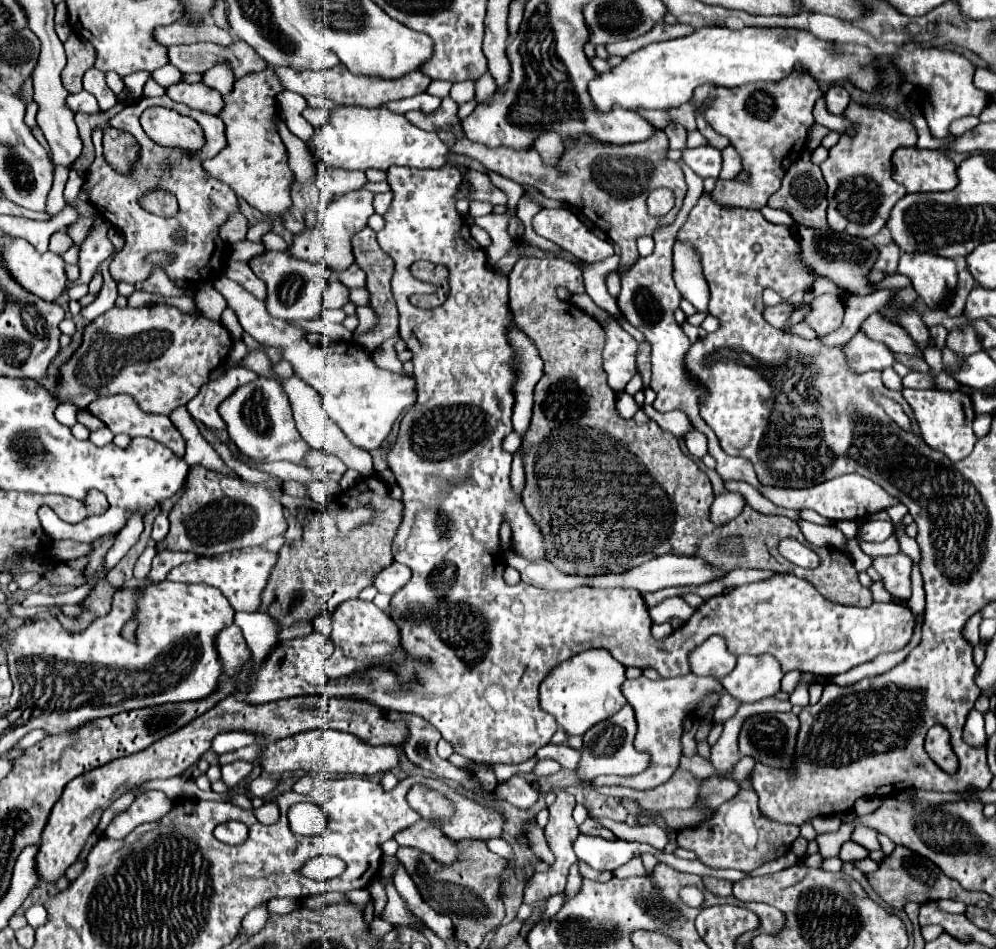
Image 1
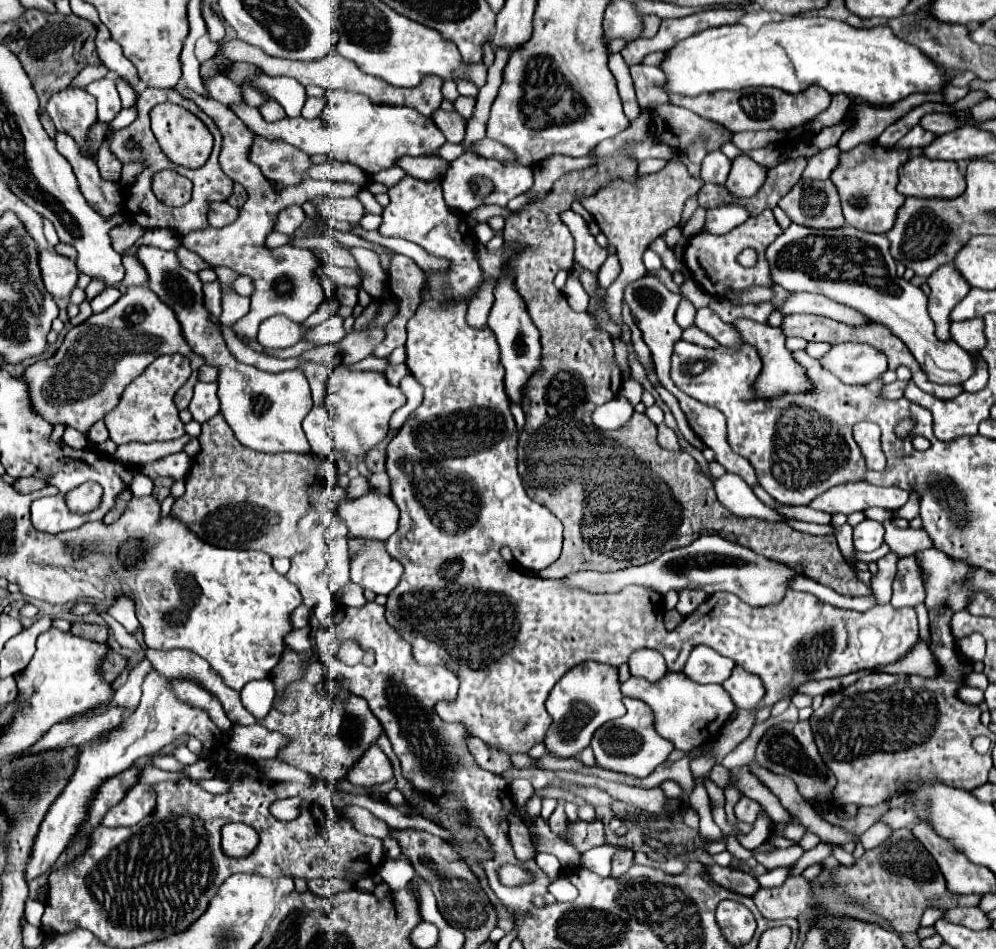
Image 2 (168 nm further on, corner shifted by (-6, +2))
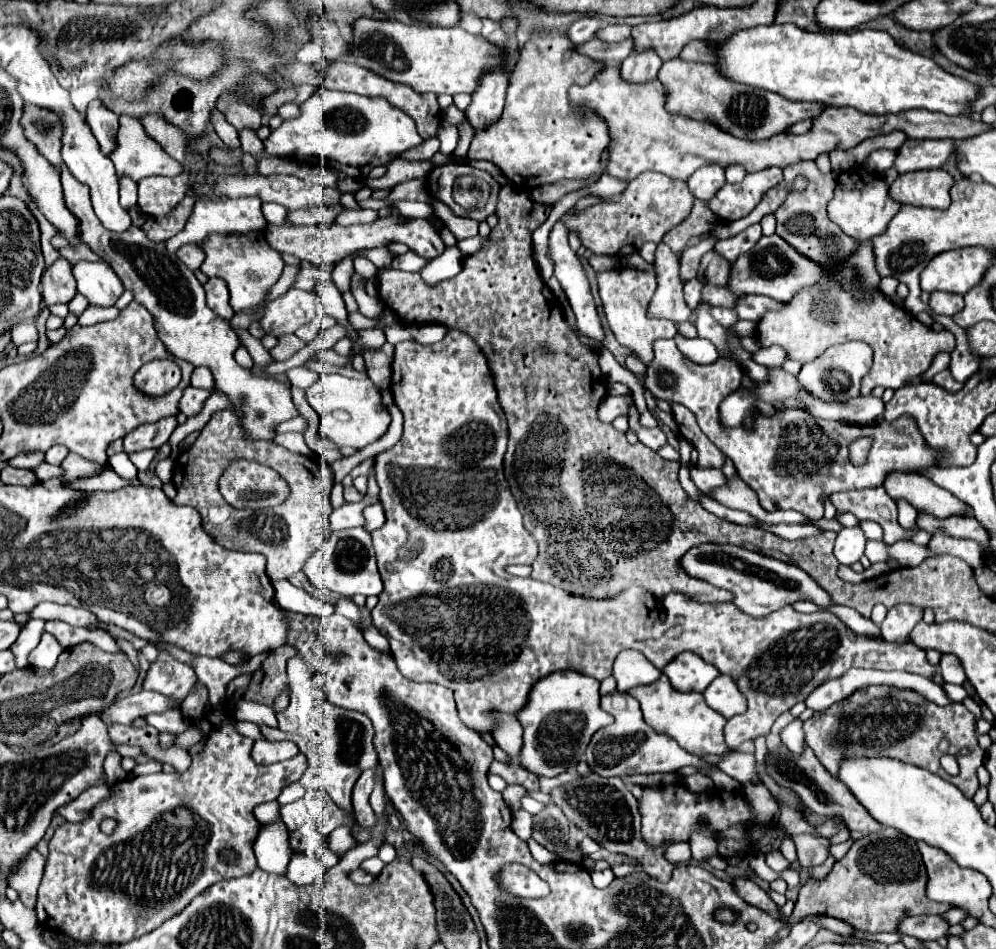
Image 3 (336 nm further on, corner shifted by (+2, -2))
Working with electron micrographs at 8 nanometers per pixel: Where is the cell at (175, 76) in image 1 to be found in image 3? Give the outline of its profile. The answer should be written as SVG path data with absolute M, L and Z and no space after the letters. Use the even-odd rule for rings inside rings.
M217 111L217 115L213 115L213 117L215 117L213 127L215 127L215 133L221 137L221 141L223 141L229 149L239 149L241 143L239 143L239 133L237 133L237 129L235 129L233 125L225 123L223 113Z

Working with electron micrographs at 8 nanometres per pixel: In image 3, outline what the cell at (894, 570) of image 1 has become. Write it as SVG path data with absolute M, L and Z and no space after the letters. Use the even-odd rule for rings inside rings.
M899 605L887 611L887 619L881 625L881 637L889 643L905 643L909 631L921 621L923 611L909 605Z

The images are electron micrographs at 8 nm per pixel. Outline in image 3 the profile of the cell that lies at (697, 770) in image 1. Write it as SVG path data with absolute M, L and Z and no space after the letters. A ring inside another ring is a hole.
M795 835L791 837L795 841L797 847L797 855L799 855L799 863L801 867L815 867L821 865L827 857L829 857L829 847L831 843L823 837L815 837L815 835Z

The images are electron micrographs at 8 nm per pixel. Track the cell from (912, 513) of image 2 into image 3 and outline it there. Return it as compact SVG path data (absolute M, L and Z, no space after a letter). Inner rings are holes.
M891 471L885 477L883 487L889 497L907 499L917 511L929 513L933 517L953 517L955 513L969 515L969 511L971 511L955 495L937 487L931 479L917 475L917 473Z

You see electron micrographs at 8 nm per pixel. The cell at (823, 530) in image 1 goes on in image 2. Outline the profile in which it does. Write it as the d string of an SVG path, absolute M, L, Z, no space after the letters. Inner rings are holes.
M727 473L713 481L713 487L717 491L717 499L737 517L757 517L765 521L781 521L787 519L767 507L763 501L757 499L753 489L737 475Z

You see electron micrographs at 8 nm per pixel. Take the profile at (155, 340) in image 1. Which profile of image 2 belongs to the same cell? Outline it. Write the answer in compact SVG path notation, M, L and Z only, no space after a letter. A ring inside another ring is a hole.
M129 287L129 291L107 311L91 315L85 323L73 327L51 359L31 365L25 371L25 383L29 383L33 407L37 407L39 415L53 425L65 423L85 433L95 421L103 419L105 411L111 411L117 405L121 391L137 379L147 365L157 357L171 353L189 357L193 365L191 377L175 393L175 405L187 409L197 383L197 371L205 365L205 359L185 341L181 323L171 307L161 303L149 287Z

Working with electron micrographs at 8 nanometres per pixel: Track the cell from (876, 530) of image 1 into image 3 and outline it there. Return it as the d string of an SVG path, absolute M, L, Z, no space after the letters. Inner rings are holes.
M853 527L853 529L841 529L837 533L837 539L835 539L835 557L839 563L843 565L851 565L855 561L859 561L863 557L863 551L865 551L865 535L859 527Z

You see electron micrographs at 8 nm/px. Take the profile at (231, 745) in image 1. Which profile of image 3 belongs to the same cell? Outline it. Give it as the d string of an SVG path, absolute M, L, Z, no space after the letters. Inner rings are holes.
M261 739L261 741L255 741L251 755L253 755L255 763L269 763L271 765L271 763L277 763L277 761L283 761L283 759L291 759L297 753L299 753L299 749L291 741L267 741L267 739Z

